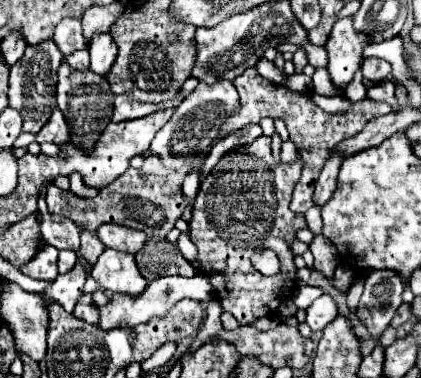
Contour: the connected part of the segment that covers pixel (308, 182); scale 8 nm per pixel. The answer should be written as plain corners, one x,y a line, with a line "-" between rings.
246,68
242,76
238,76
234,80
236,90
240,92
240,100
242,100
242,108
240,112
234,112
224,128
220,130
220,136
226,136
228,132
234,132
238,128
244,128
246,124
256,124
260,122
264,116
276,118
280,116
286,122
286,128
290,132
290,140
296,144
298,152
302,154
304,160
304,170
302,170
302,178
298,180
296,188
294,188
294,196
292,196
292,204
290,208
294,212
304,214
314,202
312,202
312,192
316,186
316,176
320,176
324,162
328,160
330,152
336,148
336,144
340,144
342,140
358,134
366,122
370,122
372,118
380,116
380,114
388,114
392,108
384,102
372,102
372,100
362,100
362,102
354,102
354,106
346,112
346,114
326,114
324,110
320,110
318,106
312,104
312,100
306,94
290,94
286,92
286,88
268,82
266,78
262,78
256,68

